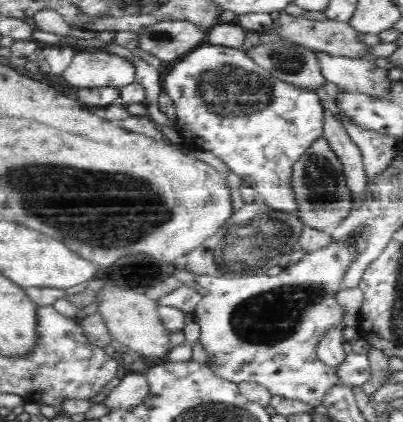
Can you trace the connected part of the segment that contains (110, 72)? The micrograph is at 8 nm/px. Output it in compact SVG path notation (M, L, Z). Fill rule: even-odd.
M105 49L91 52L79 50L61 75L61 79L73 87L119 89L135 81L134 67L126 59Z

